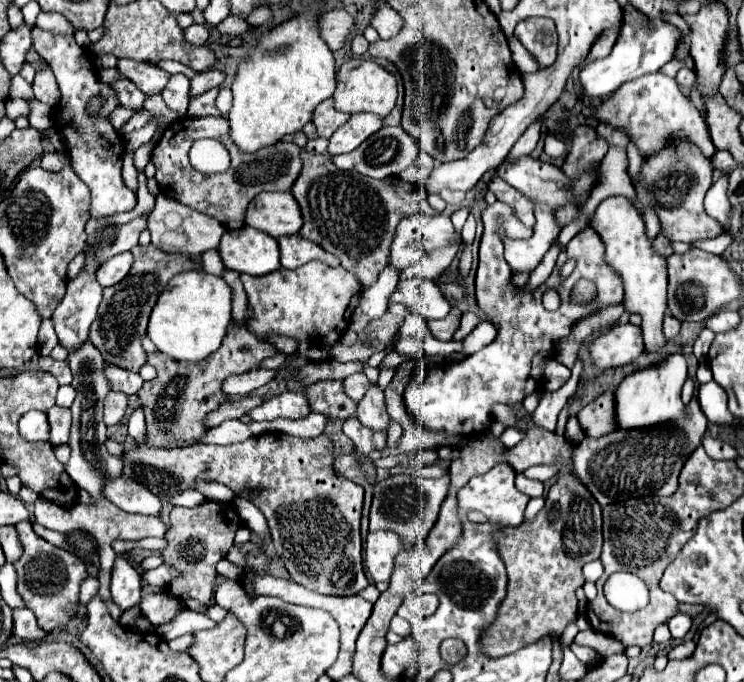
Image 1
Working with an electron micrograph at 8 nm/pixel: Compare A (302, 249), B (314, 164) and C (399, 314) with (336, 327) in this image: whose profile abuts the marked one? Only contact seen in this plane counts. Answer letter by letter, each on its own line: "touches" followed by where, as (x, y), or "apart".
A: touches (309, 262)
B: touches (352, 274)
C: touches (331, 348)

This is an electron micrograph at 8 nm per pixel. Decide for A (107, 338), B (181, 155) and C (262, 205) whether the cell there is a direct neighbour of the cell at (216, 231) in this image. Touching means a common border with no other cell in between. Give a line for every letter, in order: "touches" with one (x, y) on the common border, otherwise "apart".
A: touches (174, 252)
B: touches (195, 209)
C: apart

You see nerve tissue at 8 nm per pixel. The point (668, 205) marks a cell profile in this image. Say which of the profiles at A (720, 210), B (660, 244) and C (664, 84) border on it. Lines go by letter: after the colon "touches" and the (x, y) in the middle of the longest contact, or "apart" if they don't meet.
A: touches (708, 213)
B: touches (665, 236)
C: touches (683, 139)

